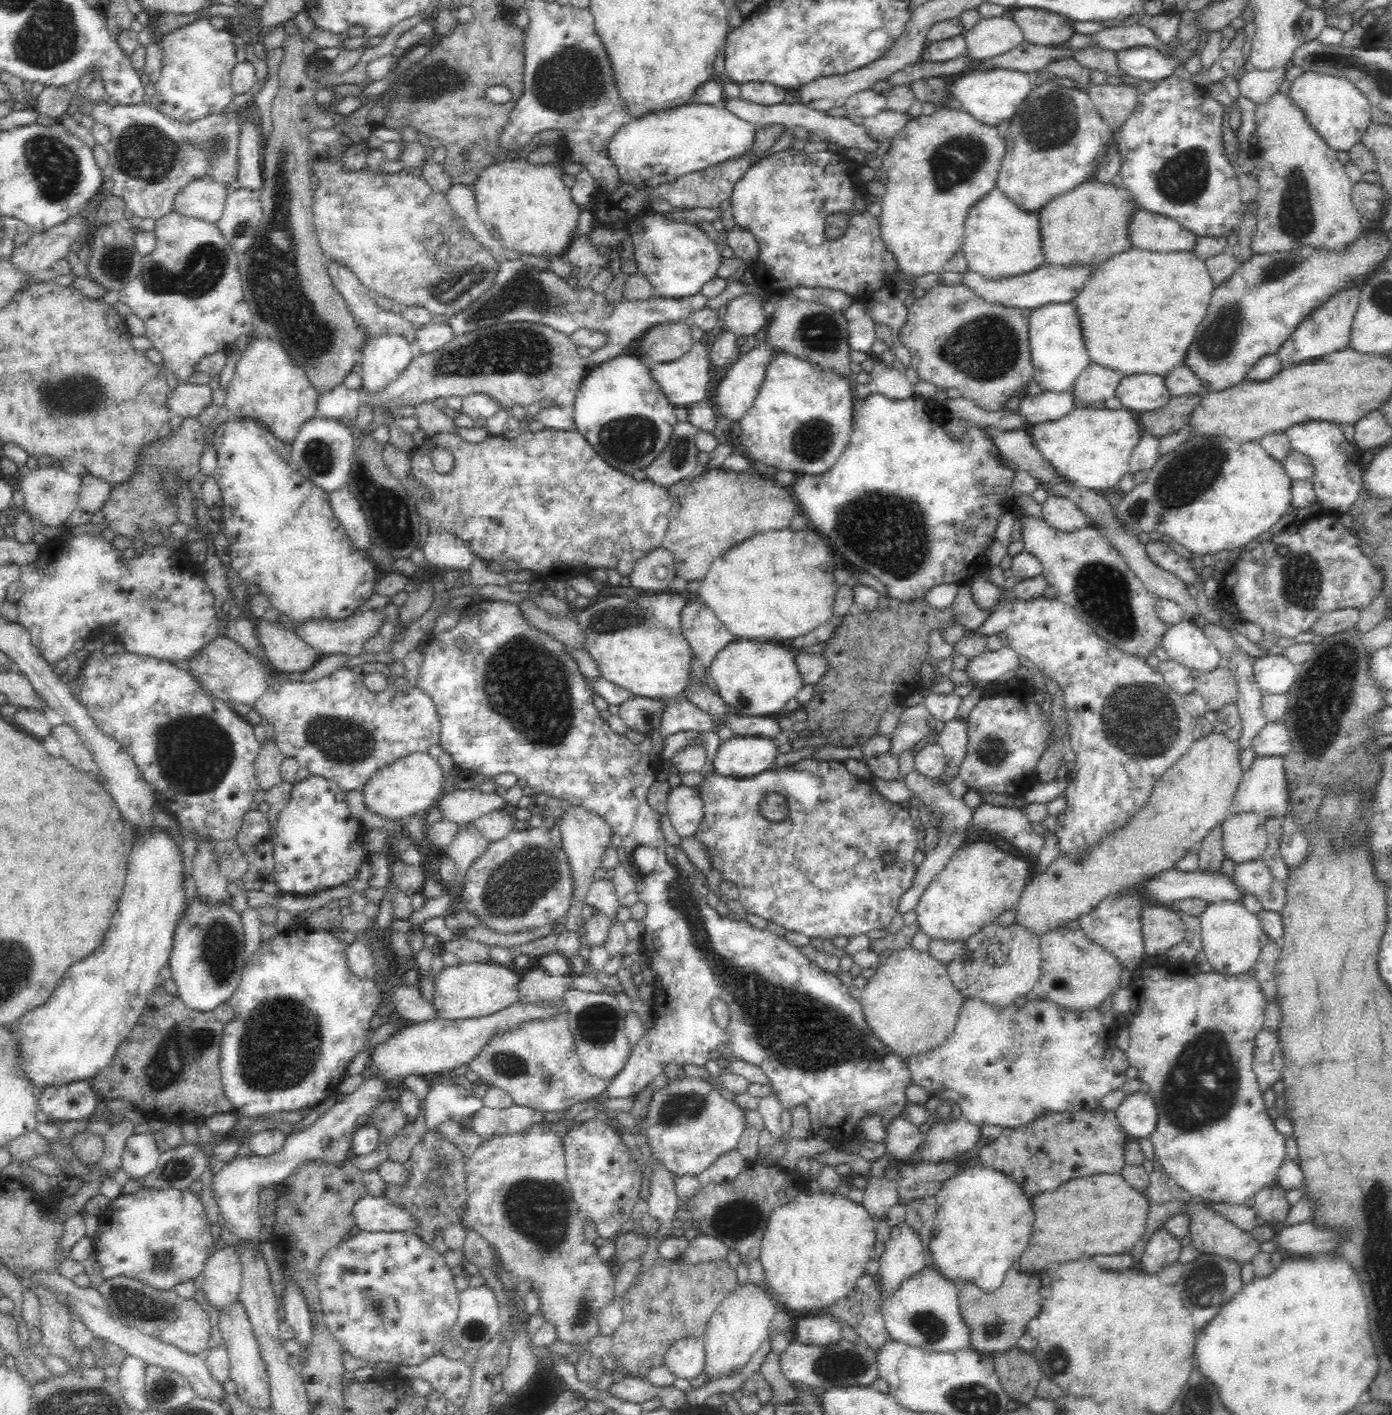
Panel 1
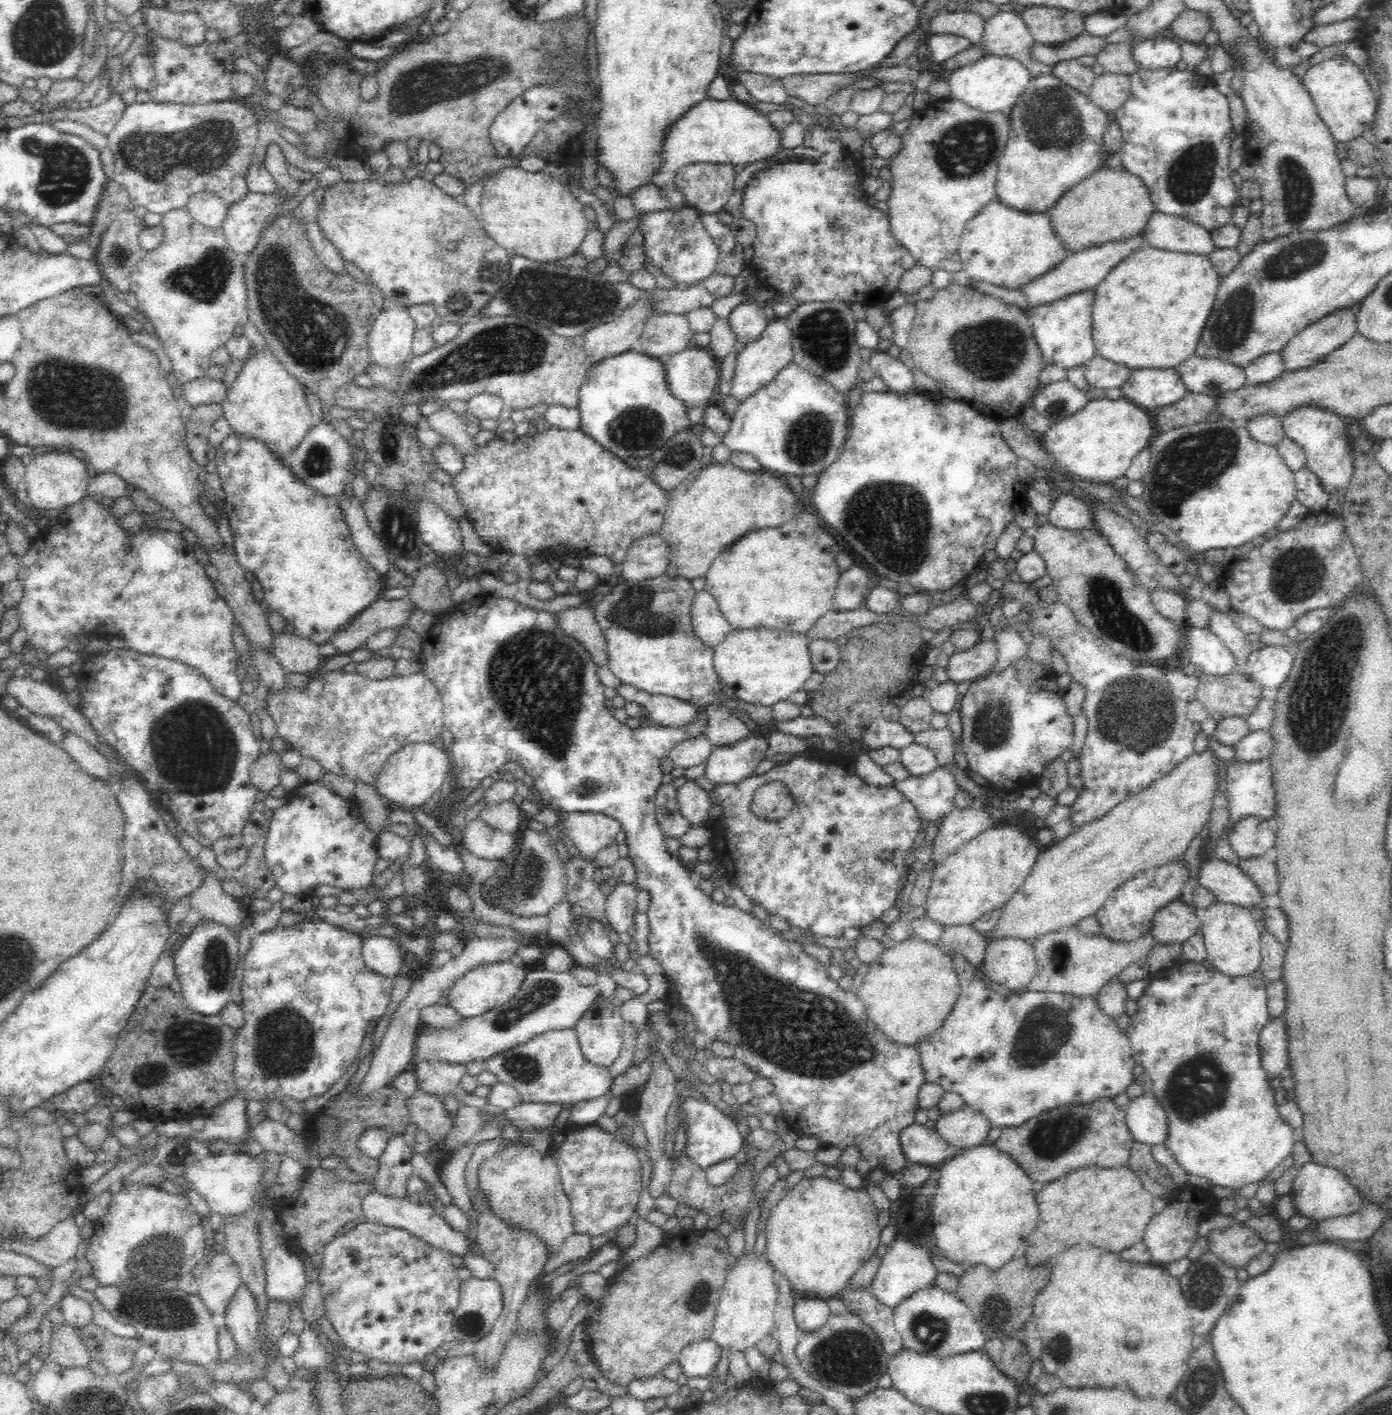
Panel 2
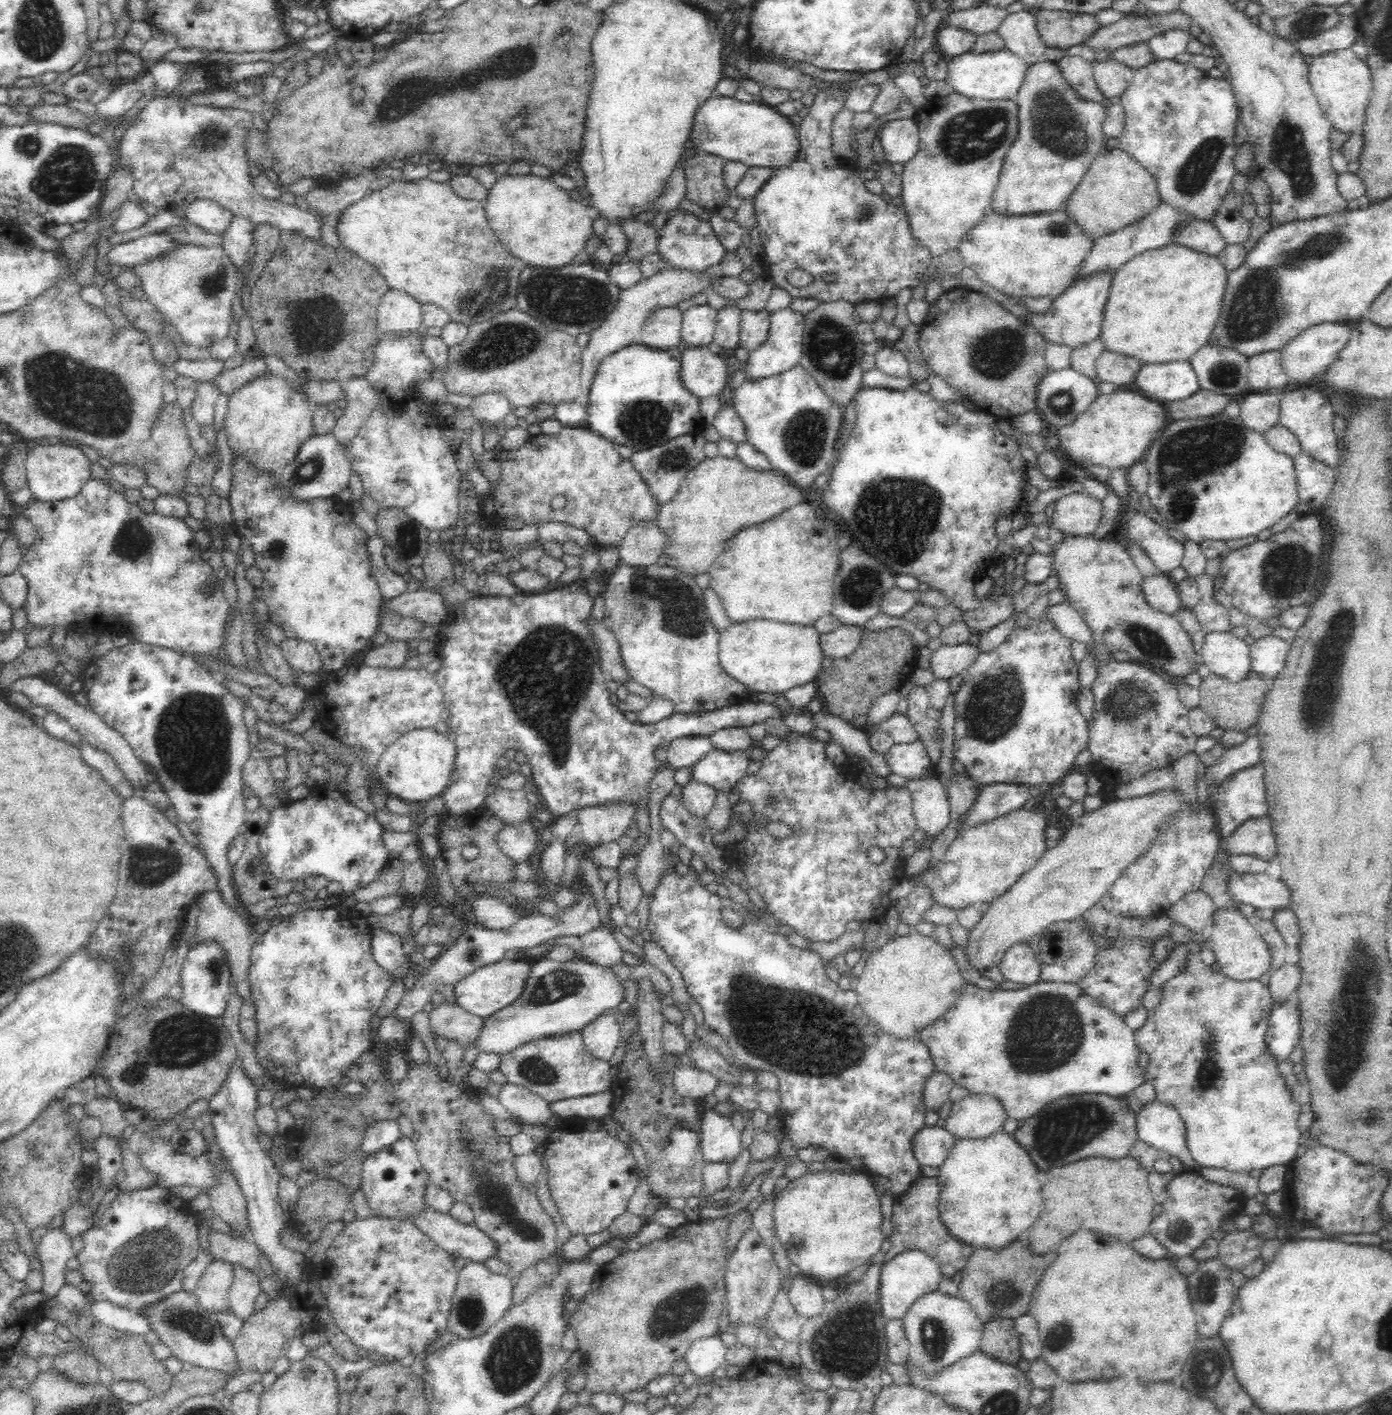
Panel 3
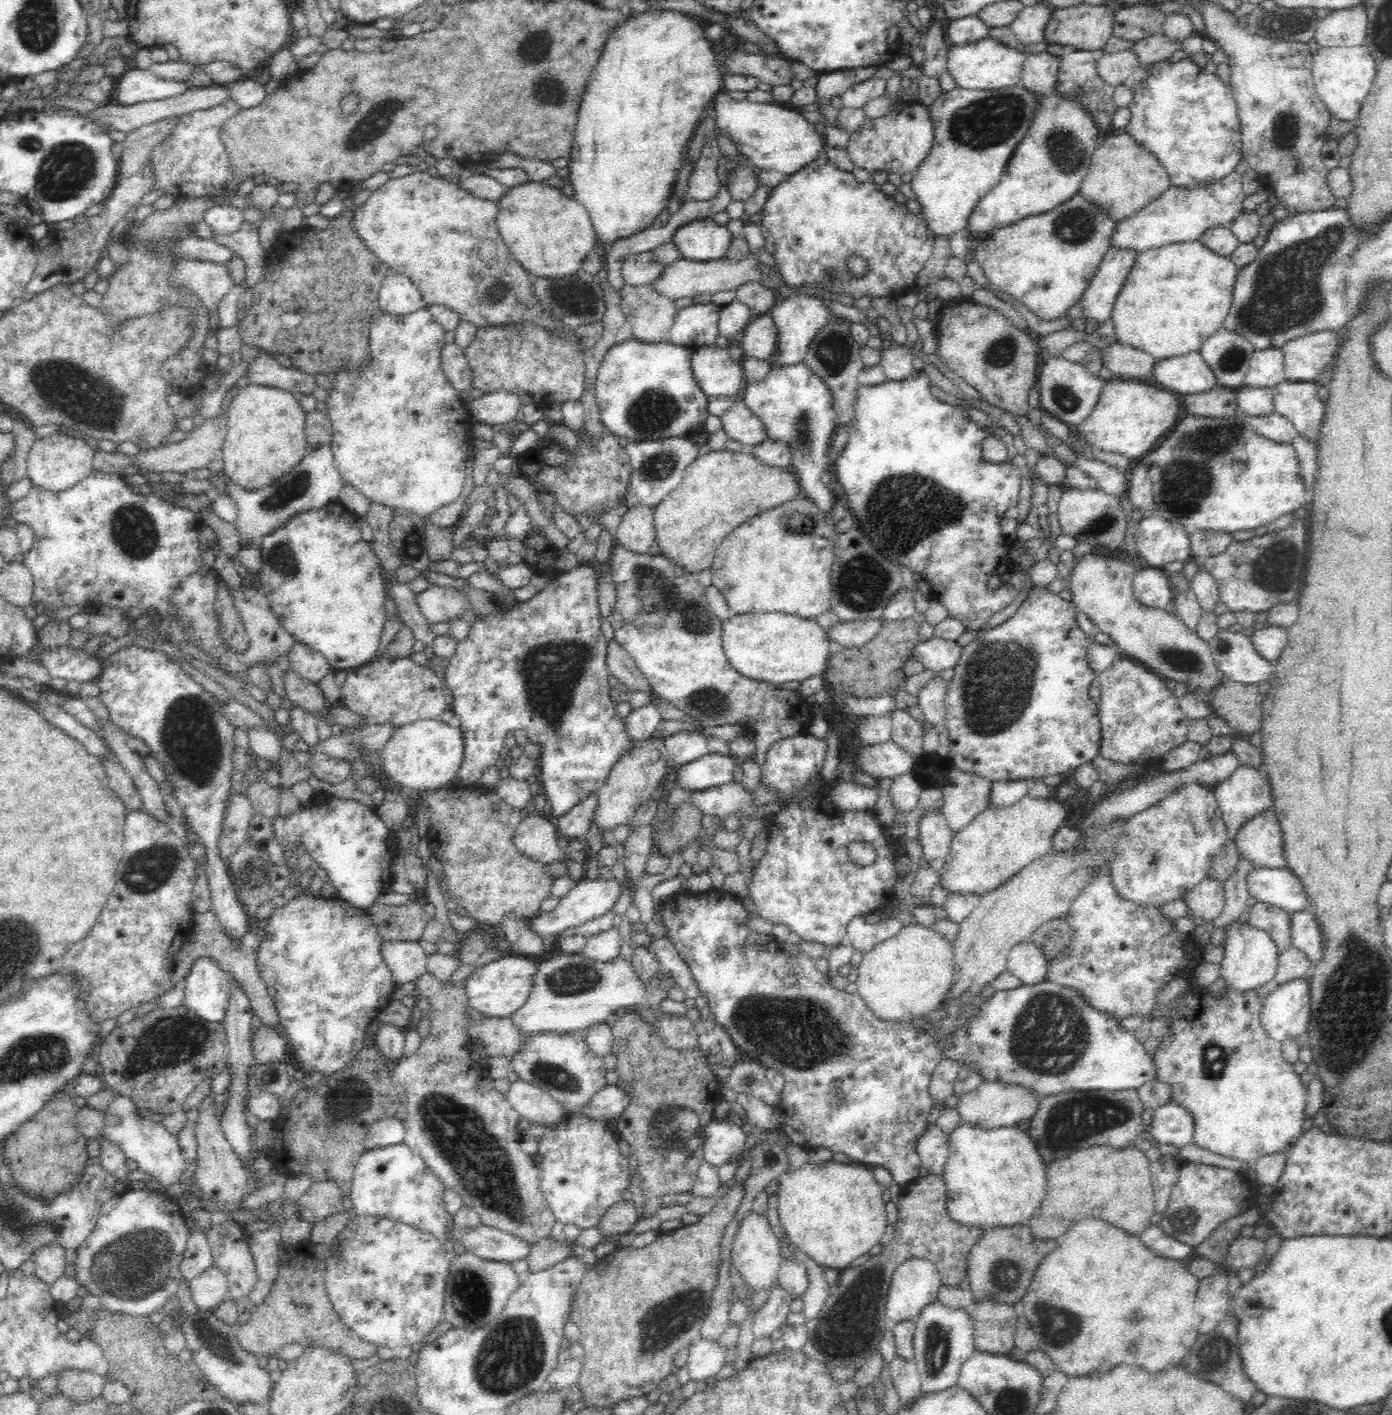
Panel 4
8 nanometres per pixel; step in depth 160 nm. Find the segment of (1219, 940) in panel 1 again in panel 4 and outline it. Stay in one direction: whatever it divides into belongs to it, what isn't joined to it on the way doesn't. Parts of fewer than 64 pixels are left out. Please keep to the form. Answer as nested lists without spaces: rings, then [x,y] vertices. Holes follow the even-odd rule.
[[[1233,921],[1226,927],[1226,944],[1224,958],[1220,962],[1220,976],[1226,981],[1228,988],[1238,992],[1256,990],[1258,986],[1271,986],[1276,970],[1280,951],[1272,937],[1263,930],[1249,924],[1237,924]]]

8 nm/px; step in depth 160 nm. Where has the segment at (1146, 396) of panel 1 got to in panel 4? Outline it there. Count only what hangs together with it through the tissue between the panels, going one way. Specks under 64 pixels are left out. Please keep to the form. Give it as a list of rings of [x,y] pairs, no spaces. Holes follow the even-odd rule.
[[[1202,351],[1159,359],[1153,367],[1156,383],[1181,396],[1218,386],[1214,370],[1204,361]]]

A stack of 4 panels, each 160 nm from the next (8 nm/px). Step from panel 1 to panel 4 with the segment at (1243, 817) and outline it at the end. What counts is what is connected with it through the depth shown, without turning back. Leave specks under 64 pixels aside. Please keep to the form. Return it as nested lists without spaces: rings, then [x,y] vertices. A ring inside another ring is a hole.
[[[1273,804],[1247,820],[1234,839],[1241,857],[1255,866],[1286,867],[1284,835]]]

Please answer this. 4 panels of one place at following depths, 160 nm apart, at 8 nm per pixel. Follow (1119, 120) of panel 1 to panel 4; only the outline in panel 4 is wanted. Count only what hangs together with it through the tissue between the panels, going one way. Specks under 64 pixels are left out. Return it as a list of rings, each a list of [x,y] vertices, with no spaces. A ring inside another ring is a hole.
[[[1118,49],[1114,52],[1100,52],[1097,59],[1097,71],[1106,83],[1114,86],[1130,79],[1141,64],[1138,53],[1132,49]]]

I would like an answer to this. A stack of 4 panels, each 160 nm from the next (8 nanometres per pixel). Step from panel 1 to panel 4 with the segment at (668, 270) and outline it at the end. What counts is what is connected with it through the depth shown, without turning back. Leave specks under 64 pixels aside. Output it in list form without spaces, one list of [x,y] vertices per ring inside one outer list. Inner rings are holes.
[[[713,216],[686,225],[672,238],[681,258],[707,261],[726,255],[734,238],[730,228],[714,222]]]

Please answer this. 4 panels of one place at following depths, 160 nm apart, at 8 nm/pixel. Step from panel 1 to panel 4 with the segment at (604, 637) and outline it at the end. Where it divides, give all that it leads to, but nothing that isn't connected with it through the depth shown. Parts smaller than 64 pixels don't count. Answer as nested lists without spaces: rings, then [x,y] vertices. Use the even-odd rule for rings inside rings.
[[[618,540],[613,543],[606,564],[617,591],[617,604],[610,618],[614,640],[633,658],[656,693],[676,709],[702,721],[704,727],[738,725],[749,731],[757,746],[752,758],[760,765],[765,764],[769,747],[774,743],[809,734],[808,728],[815,714],[811,710],[812,704],[800,692],[746,677],[727,660],[722,641],[723,620],[710,609],[706,588],[698,584],[698,574],[684,572],[662,553],[655,556],[632,551]]]

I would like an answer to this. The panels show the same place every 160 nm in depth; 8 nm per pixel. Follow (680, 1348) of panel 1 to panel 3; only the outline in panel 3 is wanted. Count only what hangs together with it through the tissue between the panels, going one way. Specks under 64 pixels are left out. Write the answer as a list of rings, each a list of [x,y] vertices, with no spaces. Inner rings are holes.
[[[718,1335],[696,1340],[685,1352],[684,1360],[687,1369],[695,1374],[699,1382],[710,1380],[715,1370],[718,1370],[720,1366],[725,1366],[727,1347]]]

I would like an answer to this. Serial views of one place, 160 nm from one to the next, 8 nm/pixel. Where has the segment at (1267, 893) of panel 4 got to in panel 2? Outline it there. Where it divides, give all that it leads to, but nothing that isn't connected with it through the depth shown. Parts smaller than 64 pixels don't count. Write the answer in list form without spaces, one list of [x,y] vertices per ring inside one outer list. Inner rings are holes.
[[[1217,858],[1203,859],[1199,870],[1198,884],[1212,889],[1212,892],[1222,902],[1235,904],[1249,910],[1256,906],[1262,909],[1266,908],[1268,895],[1237,864]]]

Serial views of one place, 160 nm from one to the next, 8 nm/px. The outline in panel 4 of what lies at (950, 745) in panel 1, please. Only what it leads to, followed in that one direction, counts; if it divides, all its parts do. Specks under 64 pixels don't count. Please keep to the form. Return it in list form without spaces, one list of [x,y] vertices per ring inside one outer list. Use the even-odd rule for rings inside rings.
[[[930,812],[920,820],[918,840],[923,848],[923,855],[932,869],[941,873],[944,863],[949,858],[950,844],[955,832],[948,826],[941,812]]]

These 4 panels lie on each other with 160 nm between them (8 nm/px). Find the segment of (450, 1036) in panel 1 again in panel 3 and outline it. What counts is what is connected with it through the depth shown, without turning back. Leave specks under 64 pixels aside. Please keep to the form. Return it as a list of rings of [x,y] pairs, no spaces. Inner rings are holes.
[[[544,955],[531,966],[524,992],[510,1006],[486,1017],[484,1030],[475,1044],[481,1052],[504,1054],[529,1040],[581,1031],[596,1018],[615,1012],[626,992],[622,977],[612,969],[574,958],[558,961]]]

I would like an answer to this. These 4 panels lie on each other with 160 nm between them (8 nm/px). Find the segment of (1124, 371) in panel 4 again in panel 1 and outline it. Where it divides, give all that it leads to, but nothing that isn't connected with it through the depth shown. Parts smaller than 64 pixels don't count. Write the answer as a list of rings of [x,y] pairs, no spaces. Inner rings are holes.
[[[1091,362],[1074,382],[1072,393],[1074,398],[1080,397],[1090,405],[1102,405],[1104,401],[1114,396],[1124,377],[1122,372]]]

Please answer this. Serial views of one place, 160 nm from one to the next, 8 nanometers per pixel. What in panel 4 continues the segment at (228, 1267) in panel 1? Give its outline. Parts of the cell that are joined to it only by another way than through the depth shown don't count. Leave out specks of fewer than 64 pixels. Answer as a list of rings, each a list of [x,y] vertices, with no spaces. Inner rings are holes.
[[[214,1266],[198,1274],[188,1285],[194,1302],[202,1311],[214,1310],[228,1295],[226,1275]]]

